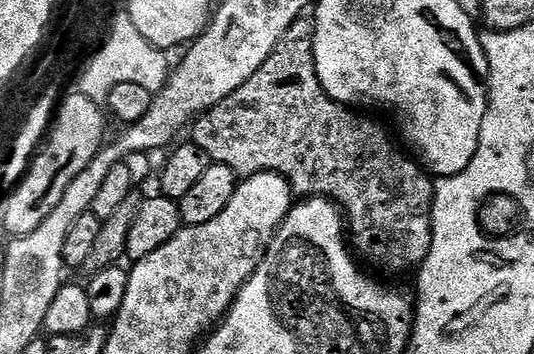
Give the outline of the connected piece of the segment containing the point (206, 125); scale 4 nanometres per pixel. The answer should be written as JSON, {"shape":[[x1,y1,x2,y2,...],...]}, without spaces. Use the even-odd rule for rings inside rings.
{"shape":[[302,17,293,22,291,29,287,29,287,33,283,33,279,45,275,45,271,57,267,57,267,61,259,69,259,73,255,73,251,77,251,81,239,85,239,89,235,89,235,93,231,93,231,97,219,101,219,105,215,105,210,111,206,111,204,115,200,116,200,118,192,124,191,132,193,131,193,135,191,135,191,139,192,142,199,145,199,149,206,151,212,162,227,165,227,169,231,169,239,177,248,177,250,175,258,175,264,171,270,171,271,173,284,177,289,183,289,187,292,189,294,196,332,199,338,208,347,216,347,231,351,236,352,250,356,252,362,260,365,258,371,266,378,267,381,271,411,270,410,272,412,272,414,269,420,268,421,264,425,262,431,249,431,237,433,236,433,189,435,183,400,146,397,148,396,145,389,140,388,133,385,132,375,120,368,119,365,115,368,114,358,113,356,110,346,107,344,103,335,102,323,89,323,85,319,81,317,70,315,69,313,21,312,18]]}

